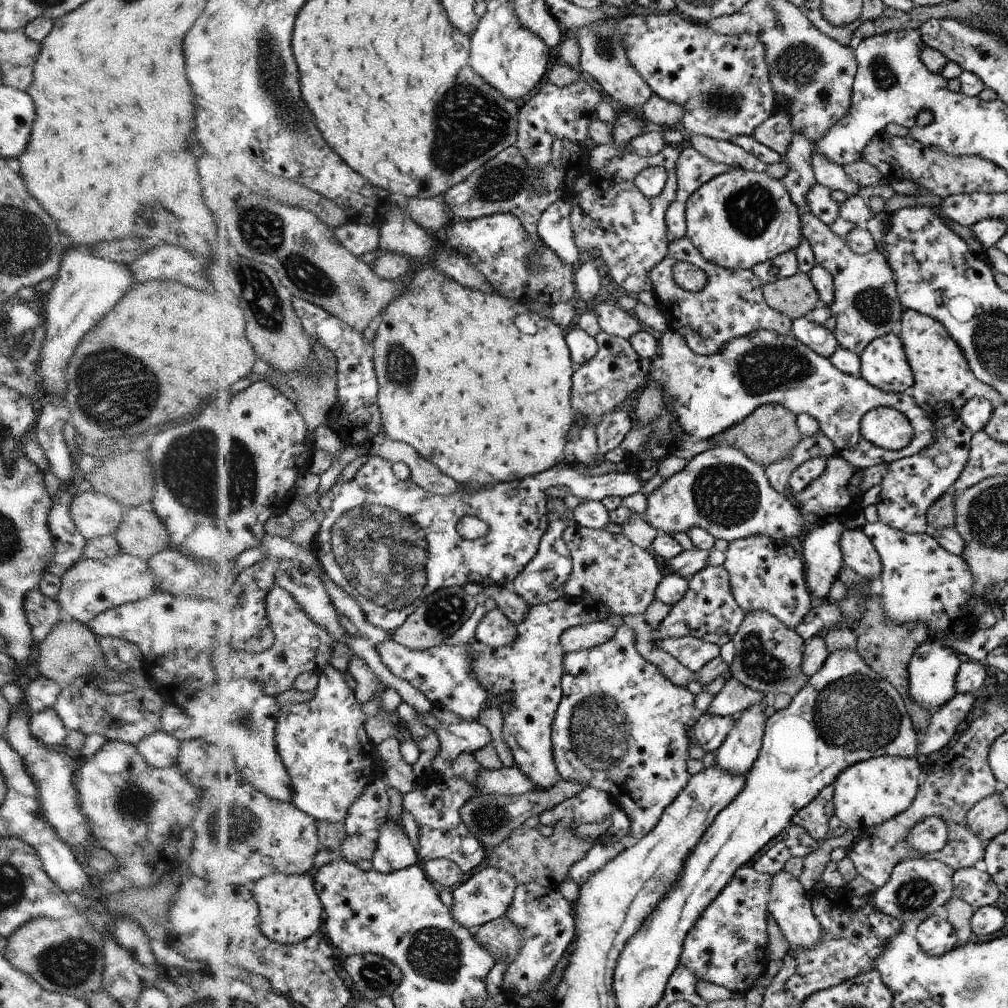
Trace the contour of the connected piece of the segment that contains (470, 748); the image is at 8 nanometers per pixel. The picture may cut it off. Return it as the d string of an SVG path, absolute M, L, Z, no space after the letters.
M433 712L426 716L426 722L438 732L442 740L440 756L450 762L458 760L464 752L473 753L492 742L490 731L481 723L464 721L457 724L446 724L440 722Z

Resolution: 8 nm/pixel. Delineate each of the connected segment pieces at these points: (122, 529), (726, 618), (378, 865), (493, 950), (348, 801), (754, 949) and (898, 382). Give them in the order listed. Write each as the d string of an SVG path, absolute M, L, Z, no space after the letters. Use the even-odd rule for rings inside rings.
M136 507L125 509L122 522L113 534L120 550L144 560L169 547L168 531L156 512Z
M724 565L705 566L700 572L688 579L688 590L684 598L671 607L668 616L665 616L660 626L656 628L655 637L650 637L653 642L662 638L680 638L693 636L722 646L738 632L740 624L745 617L745 612L738 606L730 588L730 577Z
M388 820L376 834L378 850L373 860L375 870L392 874L422 862L410 836L404 831L402 824Z
M505 915L475 928L473 933L477 941L494 956L494 964L502 957L507 958L506 964L512 964L522 948L522 930L516 928Z
M332 664L326 666L319 673L320 681L316 688L316 696L311 701L283 706L282 716L278 722L278 750L292 776L293 803L318 821L345 823L356 800L366 792L370 784L374 784L384 774L382 763L386 754L369 735L366 728L369 717L362 710L357 690L350 688L344 673L346 672L341 672Z
M741 866L733 880L725 885L708 906L697 924L689 930L682 946L682 966L693 971L697 980L704 980L726 988L735 997L743 997L752 988L752 982L762 976L766 962L766 918L768 894L773 878L753 866Z
M897 333L870 342L859 357L860 375L866 382L894 394L910 391L914 384L913 372Z

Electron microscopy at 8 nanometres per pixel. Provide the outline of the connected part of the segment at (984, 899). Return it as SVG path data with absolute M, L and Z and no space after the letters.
M974 866L958 869L954 874L954 896L970 904L974 912L986 905L997 905L1003 899L992 876Z

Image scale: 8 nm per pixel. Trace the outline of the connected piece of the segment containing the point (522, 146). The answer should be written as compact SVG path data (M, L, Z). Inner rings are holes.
M580 75L576 82L558 87L546 80L538 92L524 101L521 110L520 132L515 145L526 157L532 168L542 170L552 160L552 147L556 139L566 139L581 143L588 137L588 126L596 120L596 106L605 97L593 81L586 75Z

